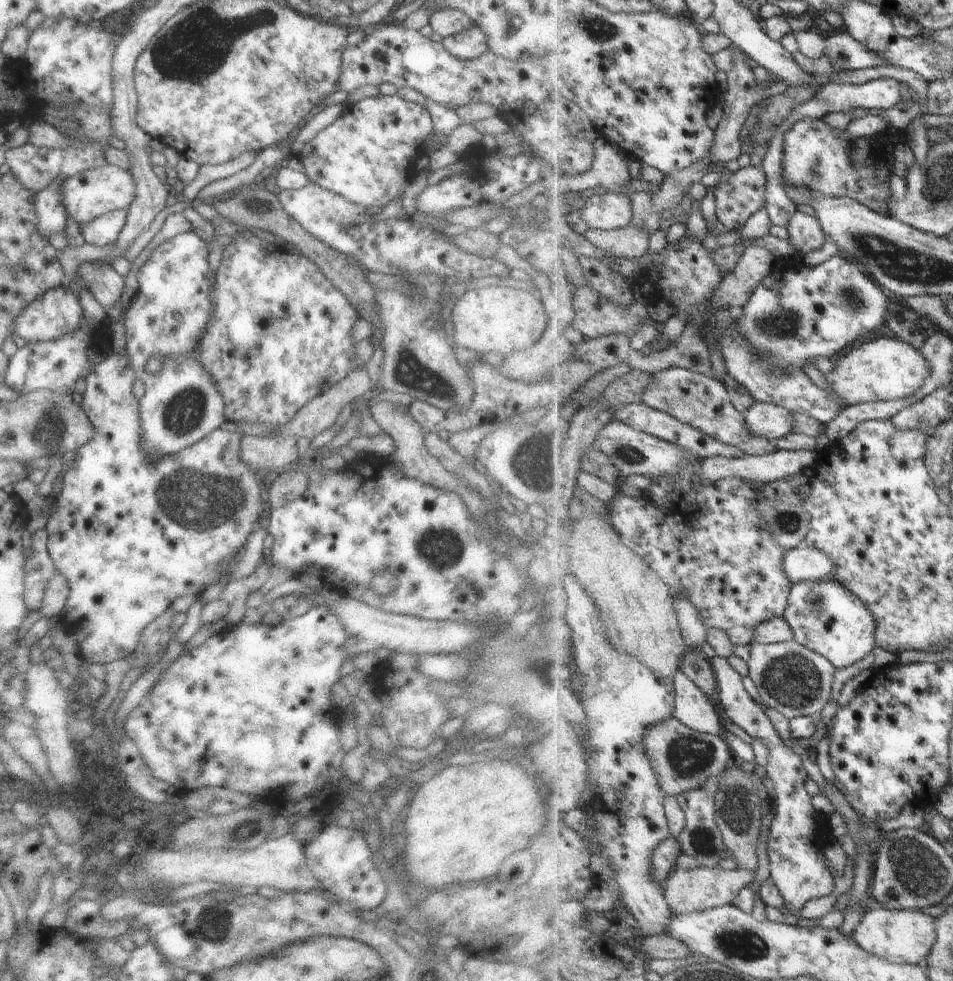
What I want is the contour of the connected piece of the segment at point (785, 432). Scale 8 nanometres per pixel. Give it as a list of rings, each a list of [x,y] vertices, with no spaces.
[[[756,402],[744,416],[747,430],[751,430],[756,437],[771,441],[788,436],[795,424],[791,411],[772,403]]]

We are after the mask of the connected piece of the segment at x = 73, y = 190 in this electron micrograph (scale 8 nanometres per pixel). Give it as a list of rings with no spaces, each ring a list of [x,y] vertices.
[[[103,164],[99,168],[79,172],[79,174],[65,178],[61,184],[61,198],[59,202],[63,204],[65,218],[69,217],[76,223],[77,228],[81,230],[83,224],[91,222],[93,218],[99,218],[113,210],[129,207],[133,201],[133,178],[127,170],[121,170],[114,164]]]

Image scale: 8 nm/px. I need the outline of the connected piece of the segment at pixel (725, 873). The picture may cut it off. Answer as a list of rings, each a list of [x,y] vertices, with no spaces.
[[[700,867],[699,869],[675,869],[665,881],[664,894],[673,913],[687,915],[707,911],[726,905],[732,905],[737,894],[755,882],[757,872],[748,869],[723,870],[716,867]]]

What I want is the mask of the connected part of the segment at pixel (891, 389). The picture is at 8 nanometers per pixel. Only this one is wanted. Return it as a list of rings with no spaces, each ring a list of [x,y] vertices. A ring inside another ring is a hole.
[[[876,338],[861,344],[859,348],[851,348],[845,354],[833,361],[833,370],[825,374],[827,384],[847,404],[847,406],[859,405],[862,403],[875,403],[893,400],[905,400],[909,396],[915,396],[925,386],[931,376],[931,364],[921,352],[915,350],[909,344],[903,344],[896,338]]]

